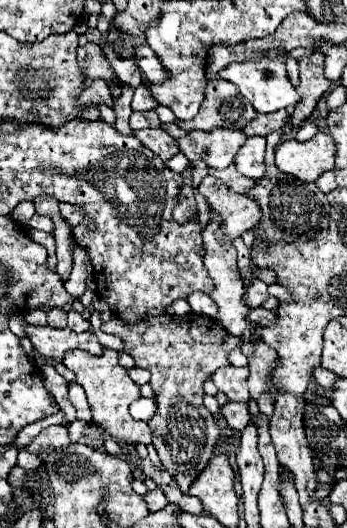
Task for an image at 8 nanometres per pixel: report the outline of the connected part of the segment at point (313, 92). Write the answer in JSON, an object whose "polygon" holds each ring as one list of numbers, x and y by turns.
{"polygon":[[314,51,310,57,298,59,300,67,300,85,296,87,300,101,294,107,294,113,290,117,294,127,300,127,300,123,314,111,318,99,330,89,330,81,324,77,324,53]]}

